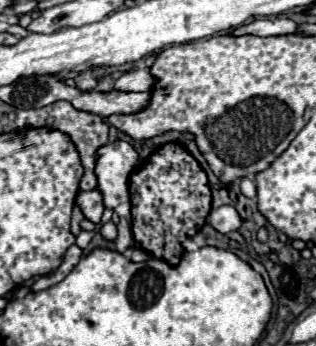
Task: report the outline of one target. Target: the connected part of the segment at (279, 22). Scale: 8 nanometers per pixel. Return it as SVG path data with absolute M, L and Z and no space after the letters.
M274 16L274 18L258 18L252 24L240 26L232 34L246 32L246 34L254 34L254 36L280 36L280 34L292 34L292 32L296 32L296 28L298 28L298 24L294 20Z

